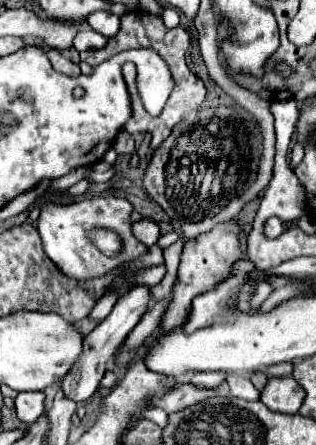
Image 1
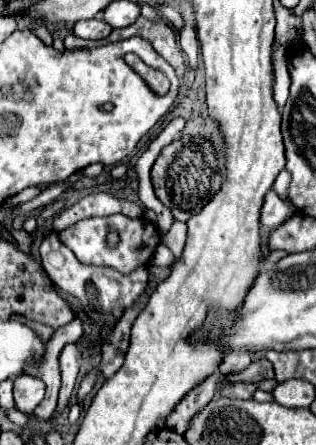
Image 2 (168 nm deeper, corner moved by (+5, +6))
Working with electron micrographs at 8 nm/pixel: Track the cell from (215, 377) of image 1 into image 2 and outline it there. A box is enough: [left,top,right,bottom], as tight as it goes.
[219,352,251,374]

